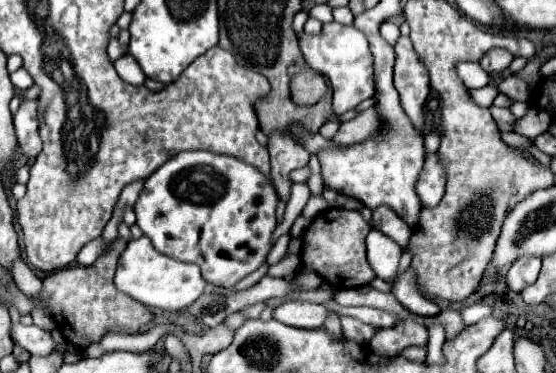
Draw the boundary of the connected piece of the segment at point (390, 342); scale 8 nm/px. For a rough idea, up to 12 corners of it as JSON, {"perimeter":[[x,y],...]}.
{"perimeter":[[409,318],[377,328],[369,346],[393,356],[411,344],[427,344],[427,328]]}

